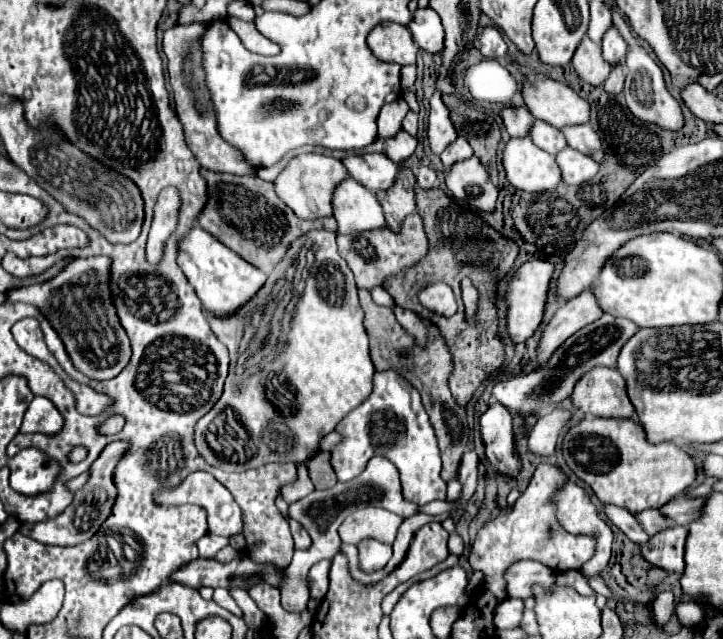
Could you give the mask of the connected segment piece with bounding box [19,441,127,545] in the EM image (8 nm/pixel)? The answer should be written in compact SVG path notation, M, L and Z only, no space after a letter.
M123 441L109 443L101 451L101 455L93 461L93 465L89 467L89 471L87 471L89 473L89 479L87 479L85 487L79 489L73 495L71 505L63 513L59 513L53 519L41 521L41 523L31 523L31 525L29 523L23 523L19 527L19 533L29 535L31 539L35 539L39 543L45 543L45 545L77 545L77 543L83 543L89 537L93 537L95 531L101 527L101 523L109 517L111 507L115 503L115 487L113 487L113 481L111 481L111 471L121 461L125 449L127 449L127 443L123 443Z

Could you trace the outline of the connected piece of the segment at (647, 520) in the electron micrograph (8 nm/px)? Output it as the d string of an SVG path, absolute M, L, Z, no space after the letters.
M655 509L637 513L637 521L639 521L639 525L643 527L643 531L647 531L647 535L655 535L655 533L659 533L659 531L663 531L663 529L667 529L667 527L671 525L671 523L669 523L663 515L659 515L659 511L655 511Z

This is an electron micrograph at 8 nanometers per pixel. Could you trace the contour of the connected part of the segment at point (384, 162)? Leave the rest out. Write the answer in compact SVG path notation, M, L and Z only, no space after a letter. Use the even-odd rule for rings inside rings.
M365 153L365 155L349 155L341 159L347 167L349 177L365 185L369 191L389 189L397 175L397 165L381 153Z

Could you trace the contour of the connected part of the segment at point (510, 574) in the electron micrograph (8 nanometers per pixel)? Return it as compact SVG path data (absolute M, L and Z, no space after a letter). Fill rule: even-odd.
M519 561L513 563L513 567L509 567L505 571L505 585L507 585L507 595L509 597L521 597L521 585L519 583L527 583L527 597L531 597L531 581L541 581L543 587L549 587L551 583L555 583L555 573L551 573L549 567L535 563L535 561Z

